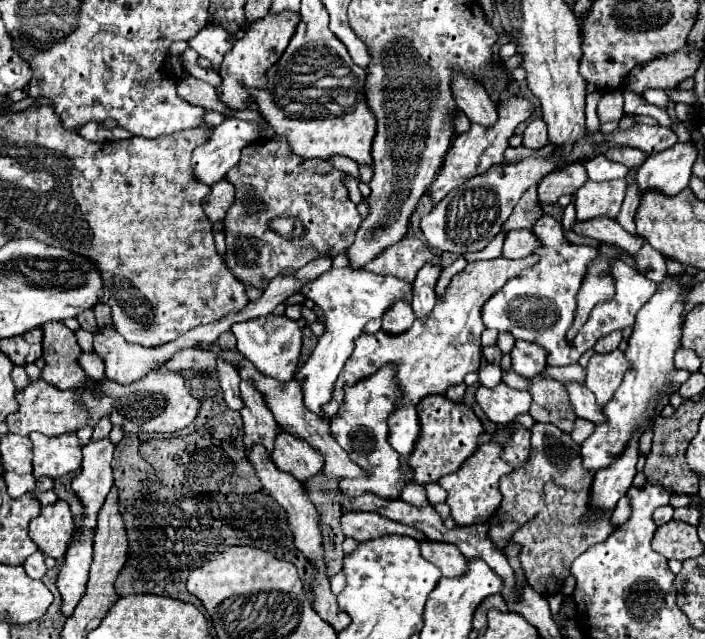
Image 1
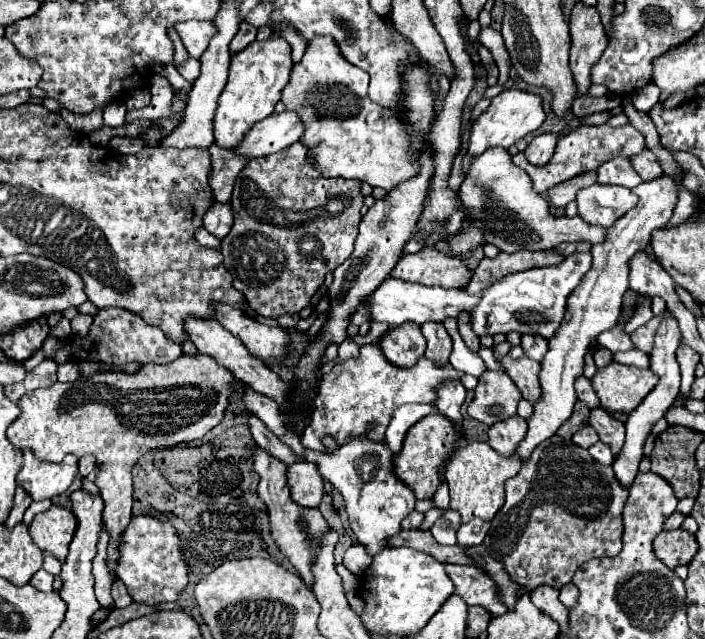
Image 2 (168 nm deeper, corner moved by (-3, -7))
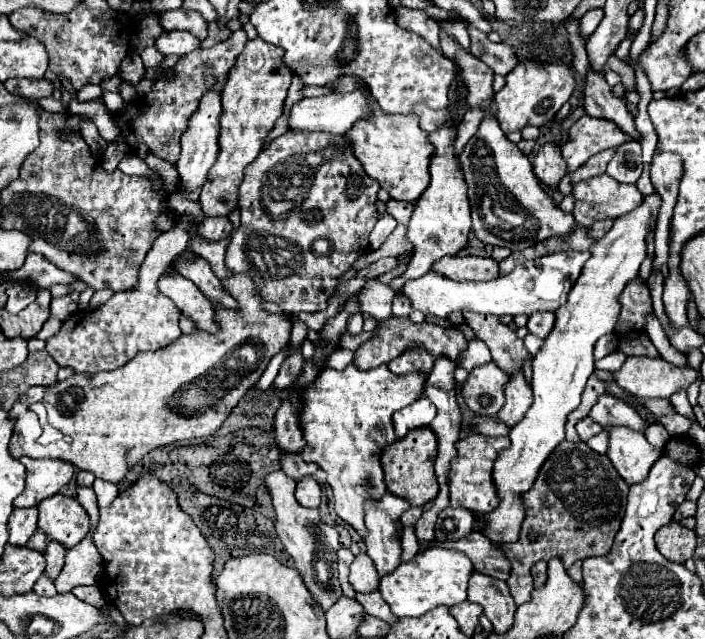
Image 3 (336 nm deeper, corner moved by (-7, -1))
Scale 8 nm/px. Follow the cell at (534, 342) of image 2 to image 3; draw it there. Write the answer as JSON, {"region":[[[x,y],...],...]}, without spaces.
{"region":[[[532,313],[530,315],[530,321],[528,321],[528,329],[532,335],[544,339],[552,327],[554,327],[554,313]]]}

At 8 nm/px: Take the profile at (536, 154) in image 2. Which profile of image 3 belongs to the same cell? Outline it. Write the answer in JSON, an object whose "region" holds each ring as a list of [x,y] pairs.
{"region":[[[546,143],[536,151],[534,173],[544,185],[548,185],[552,189],[558,189],[558,181],[568,173],[566,161],[562,159],[558,145]]]}

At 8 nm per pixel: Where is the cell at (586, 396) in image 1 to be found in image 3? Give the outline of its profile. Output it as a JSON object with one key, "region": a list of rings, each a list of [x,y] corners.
{"region":[[[612,427],[610,433],[610,449],[608,459],[624,477],[628,485],[642,483],[654,465],[658,457],[662,455],[660,447],[654,447],[646,441],[646,437],[640,431],[626,429],[626,427]]]}

